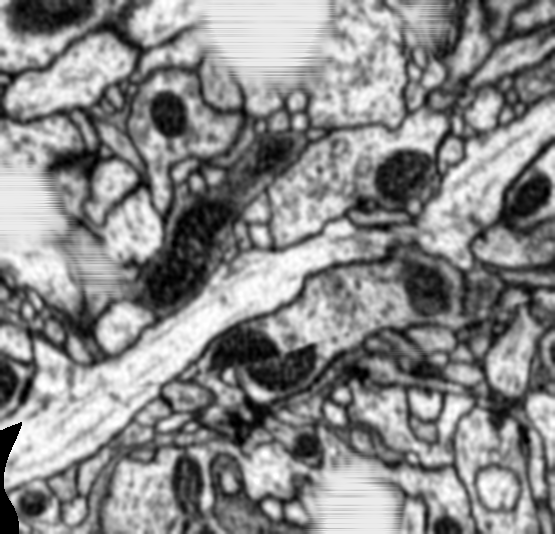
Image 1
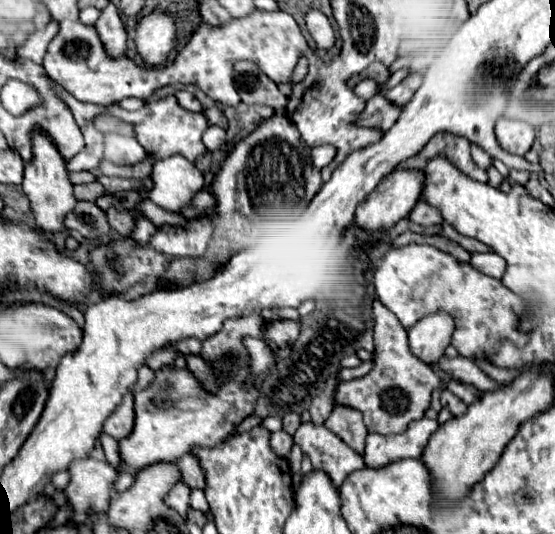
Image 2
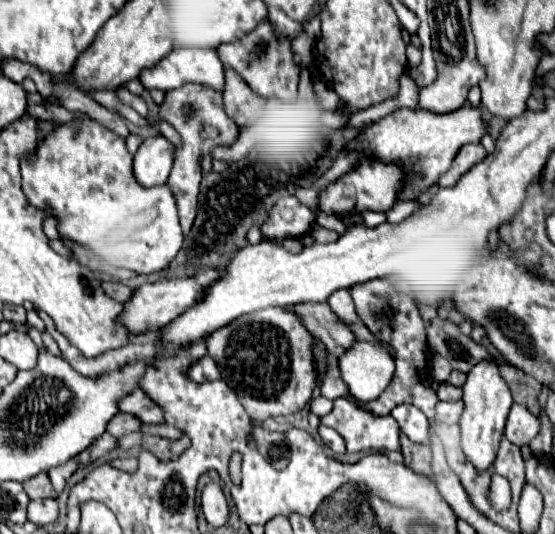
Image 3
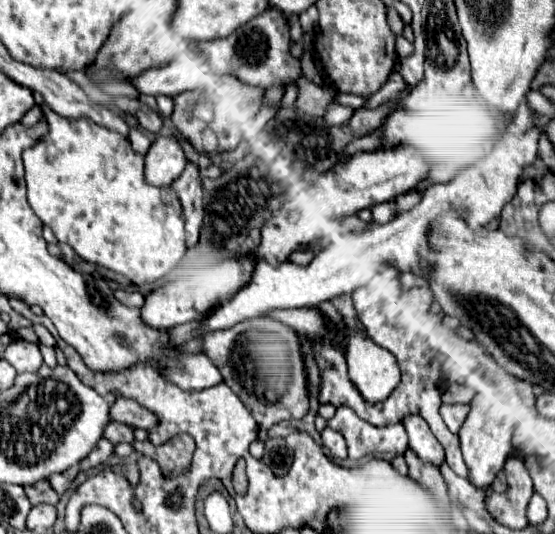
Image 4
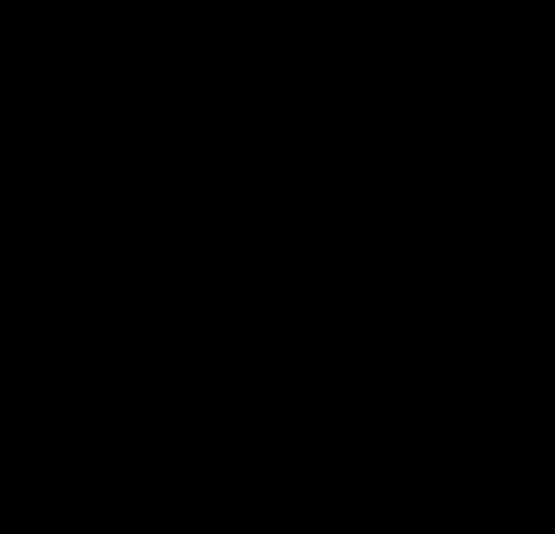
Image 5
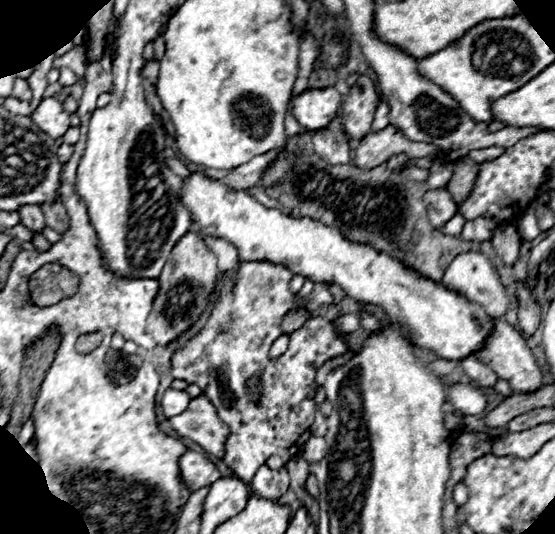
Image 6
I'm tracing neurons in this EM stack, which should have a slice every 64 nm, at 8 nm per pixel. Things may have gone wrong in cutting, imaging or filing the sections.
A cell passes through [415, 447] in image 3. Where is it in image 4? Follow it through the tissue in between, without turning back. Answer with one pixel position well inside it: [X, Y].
[426, 474]

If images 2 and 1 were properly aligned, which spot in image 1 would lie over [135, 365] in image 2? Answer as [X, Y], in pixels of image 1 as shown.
[422, 203]

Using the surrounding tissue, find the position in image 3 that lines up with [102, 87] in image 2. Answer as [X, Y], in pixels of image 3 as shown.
[411, 481]

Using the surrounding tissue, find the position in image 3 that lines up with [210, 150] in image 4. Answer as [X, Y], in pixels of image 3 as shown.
[205, 145]

